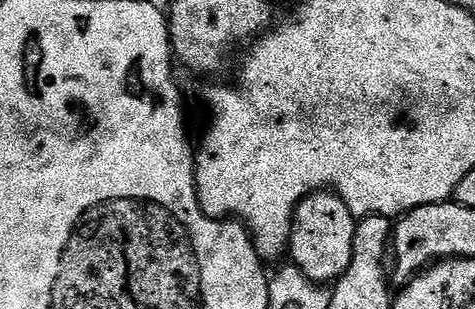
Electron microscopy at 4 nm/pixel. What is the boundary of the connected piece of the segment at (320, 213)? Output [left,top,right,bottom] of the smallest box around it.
[288,190,358,286]

